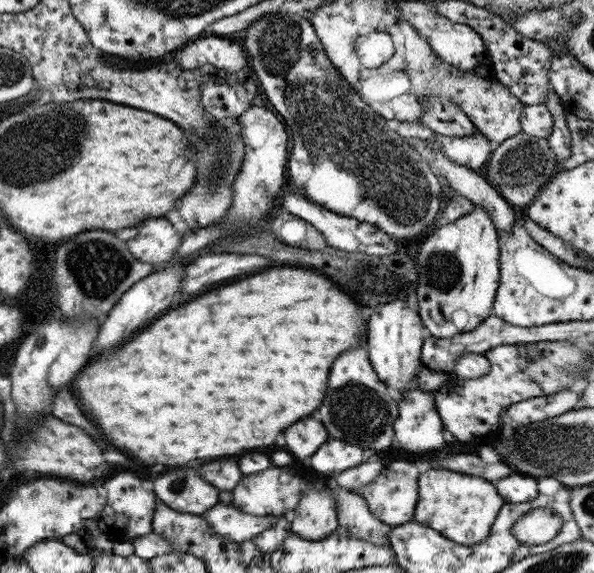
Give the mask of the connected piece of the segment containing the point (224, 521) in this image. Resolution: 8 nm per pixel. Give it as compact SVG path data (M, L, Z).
M217 503L208 512L204 512L203 518L208 522L208 526L211 526L213 532L239 544L254 540L255 536L271 528L279 519L274 516L245 514L237 510L232 503Z

